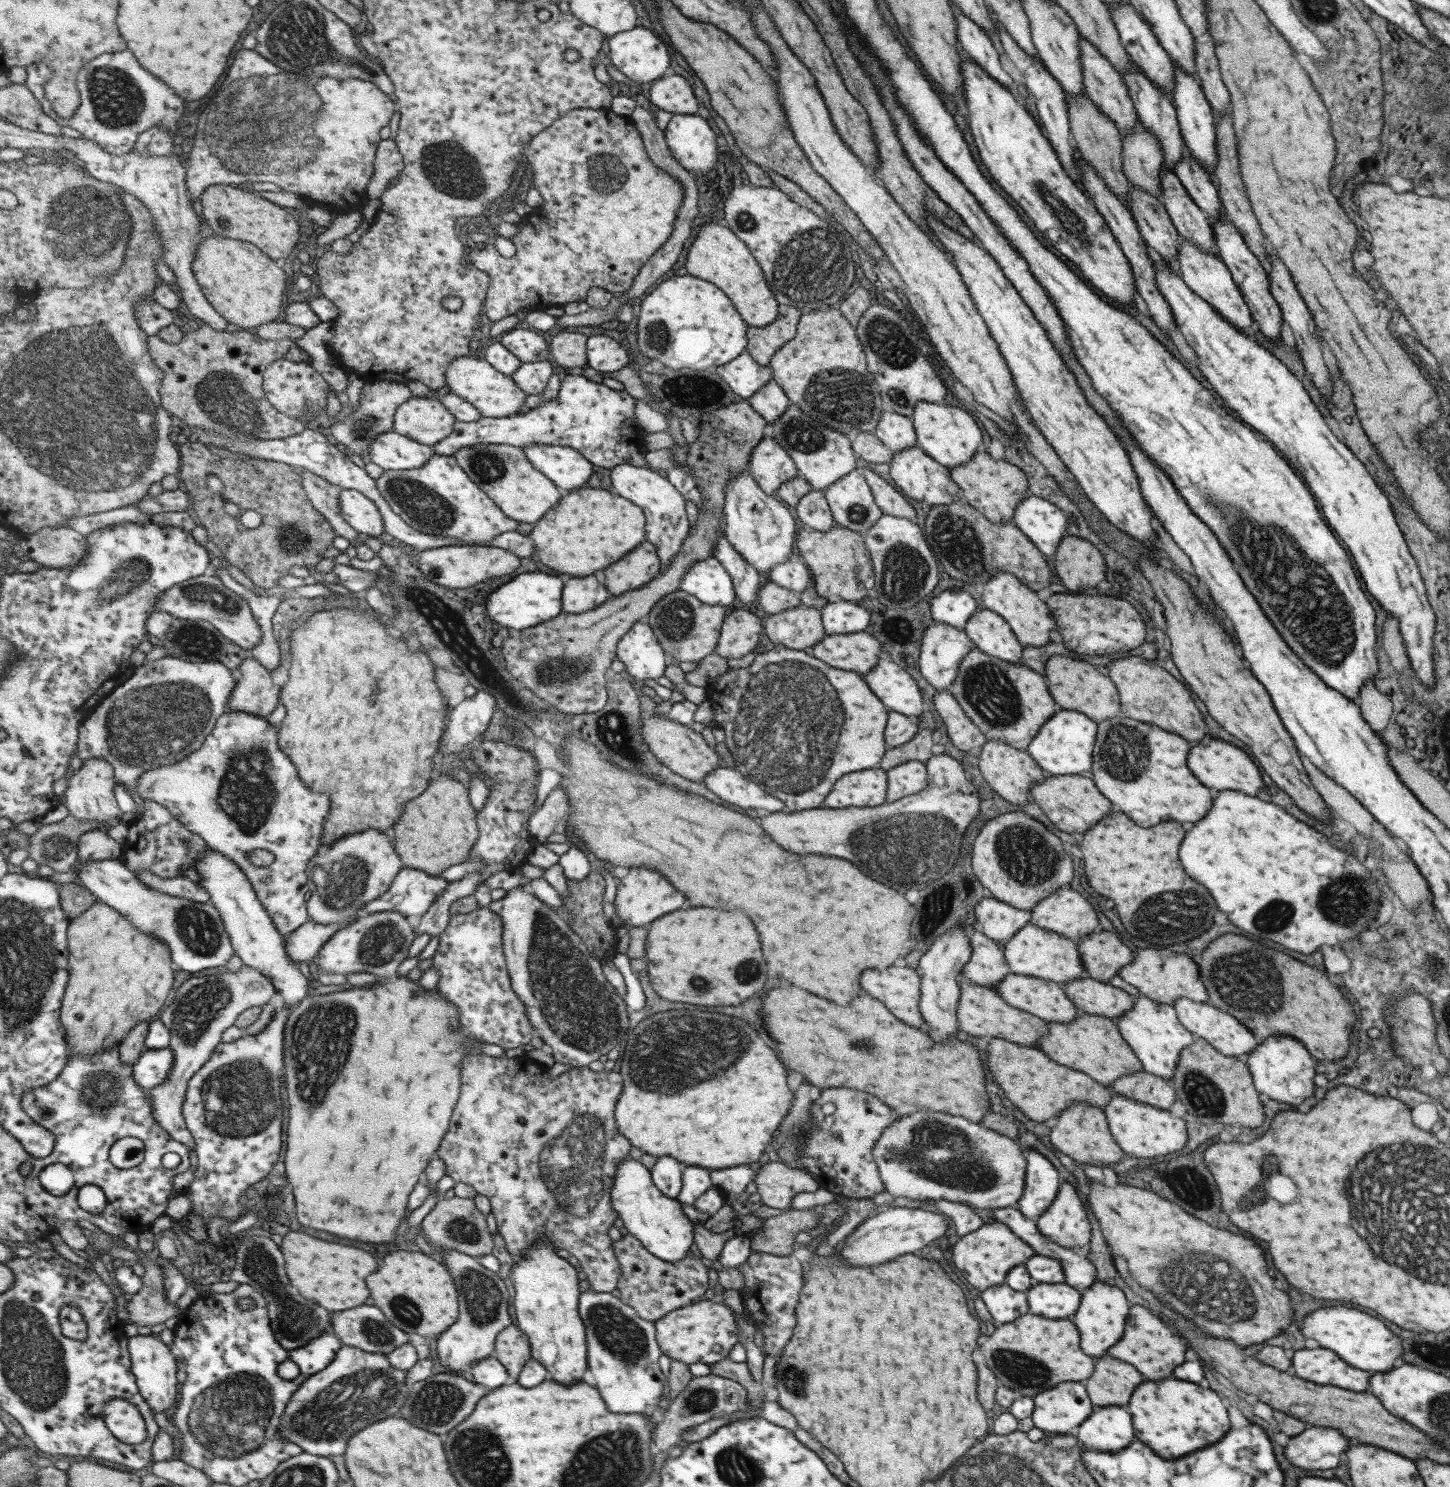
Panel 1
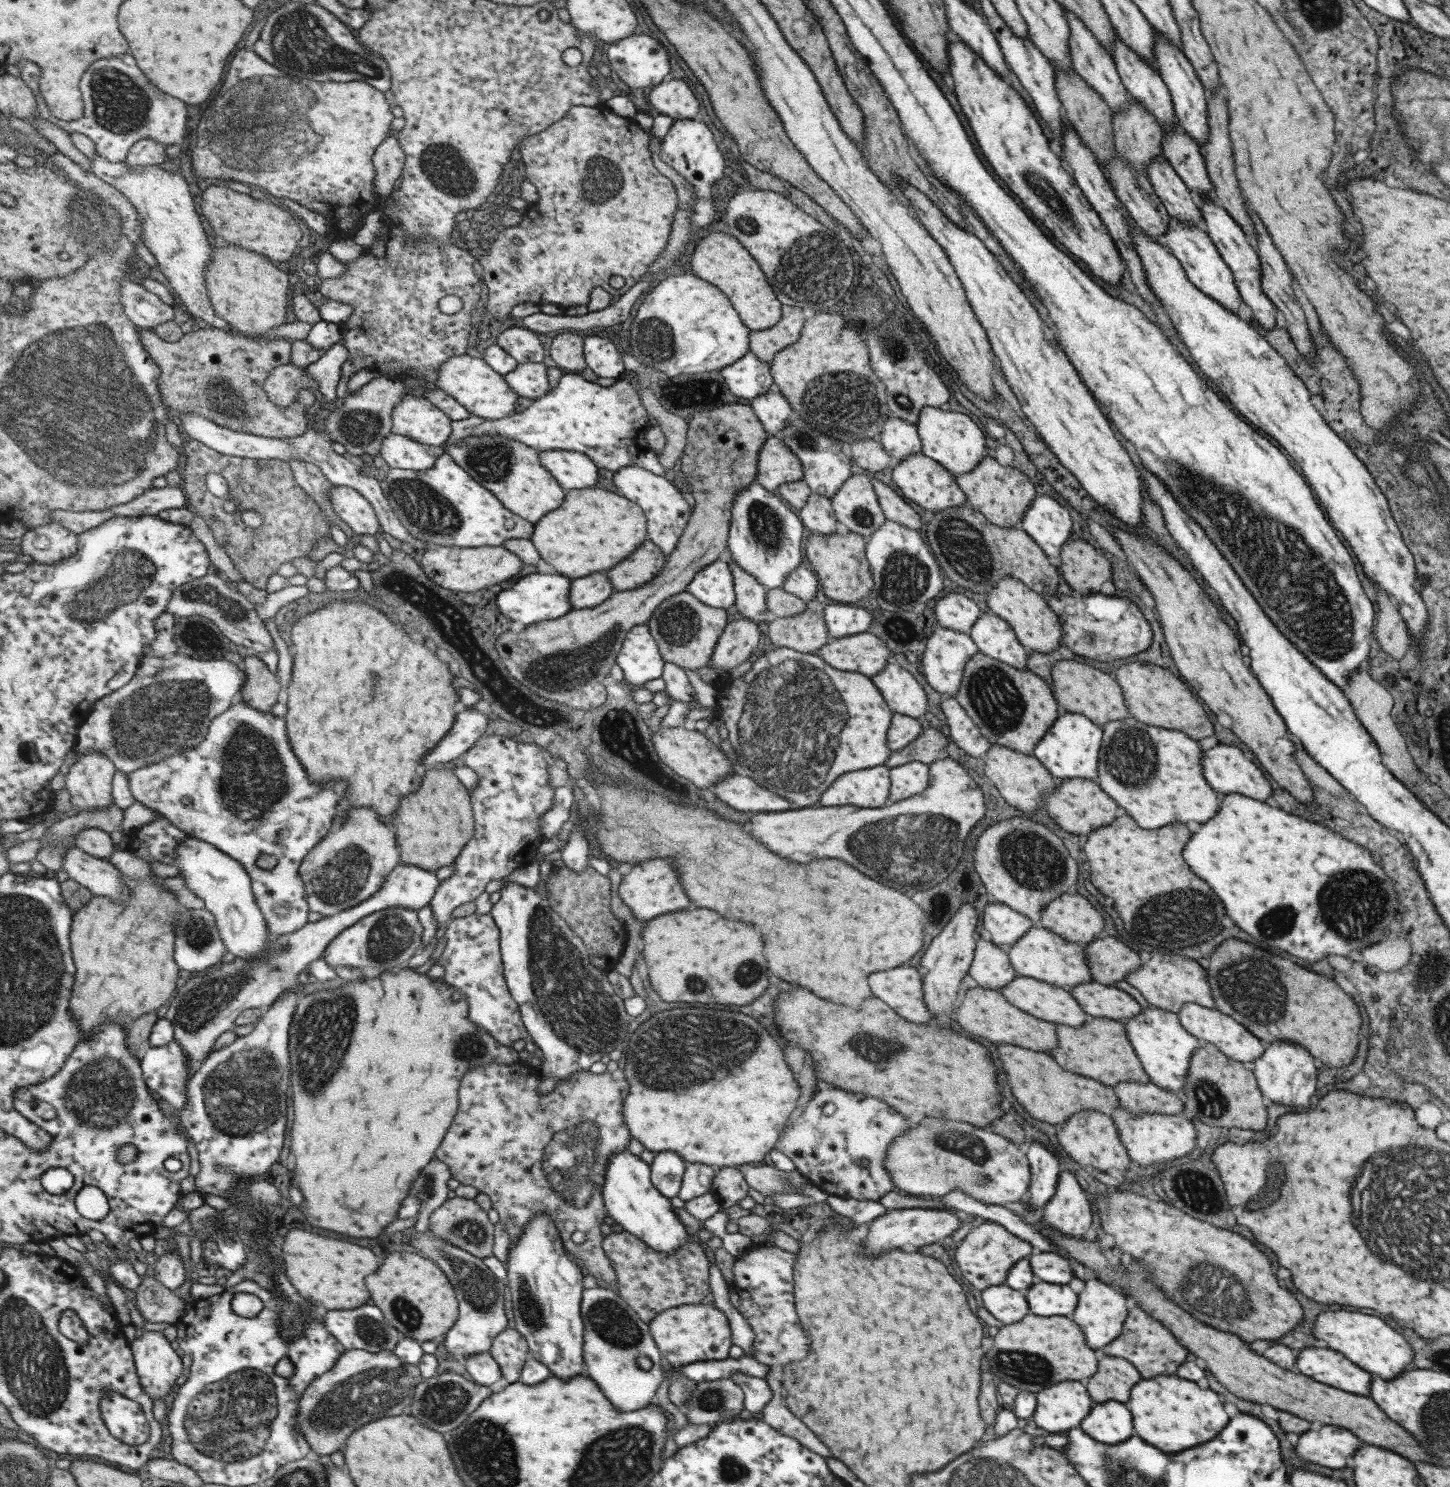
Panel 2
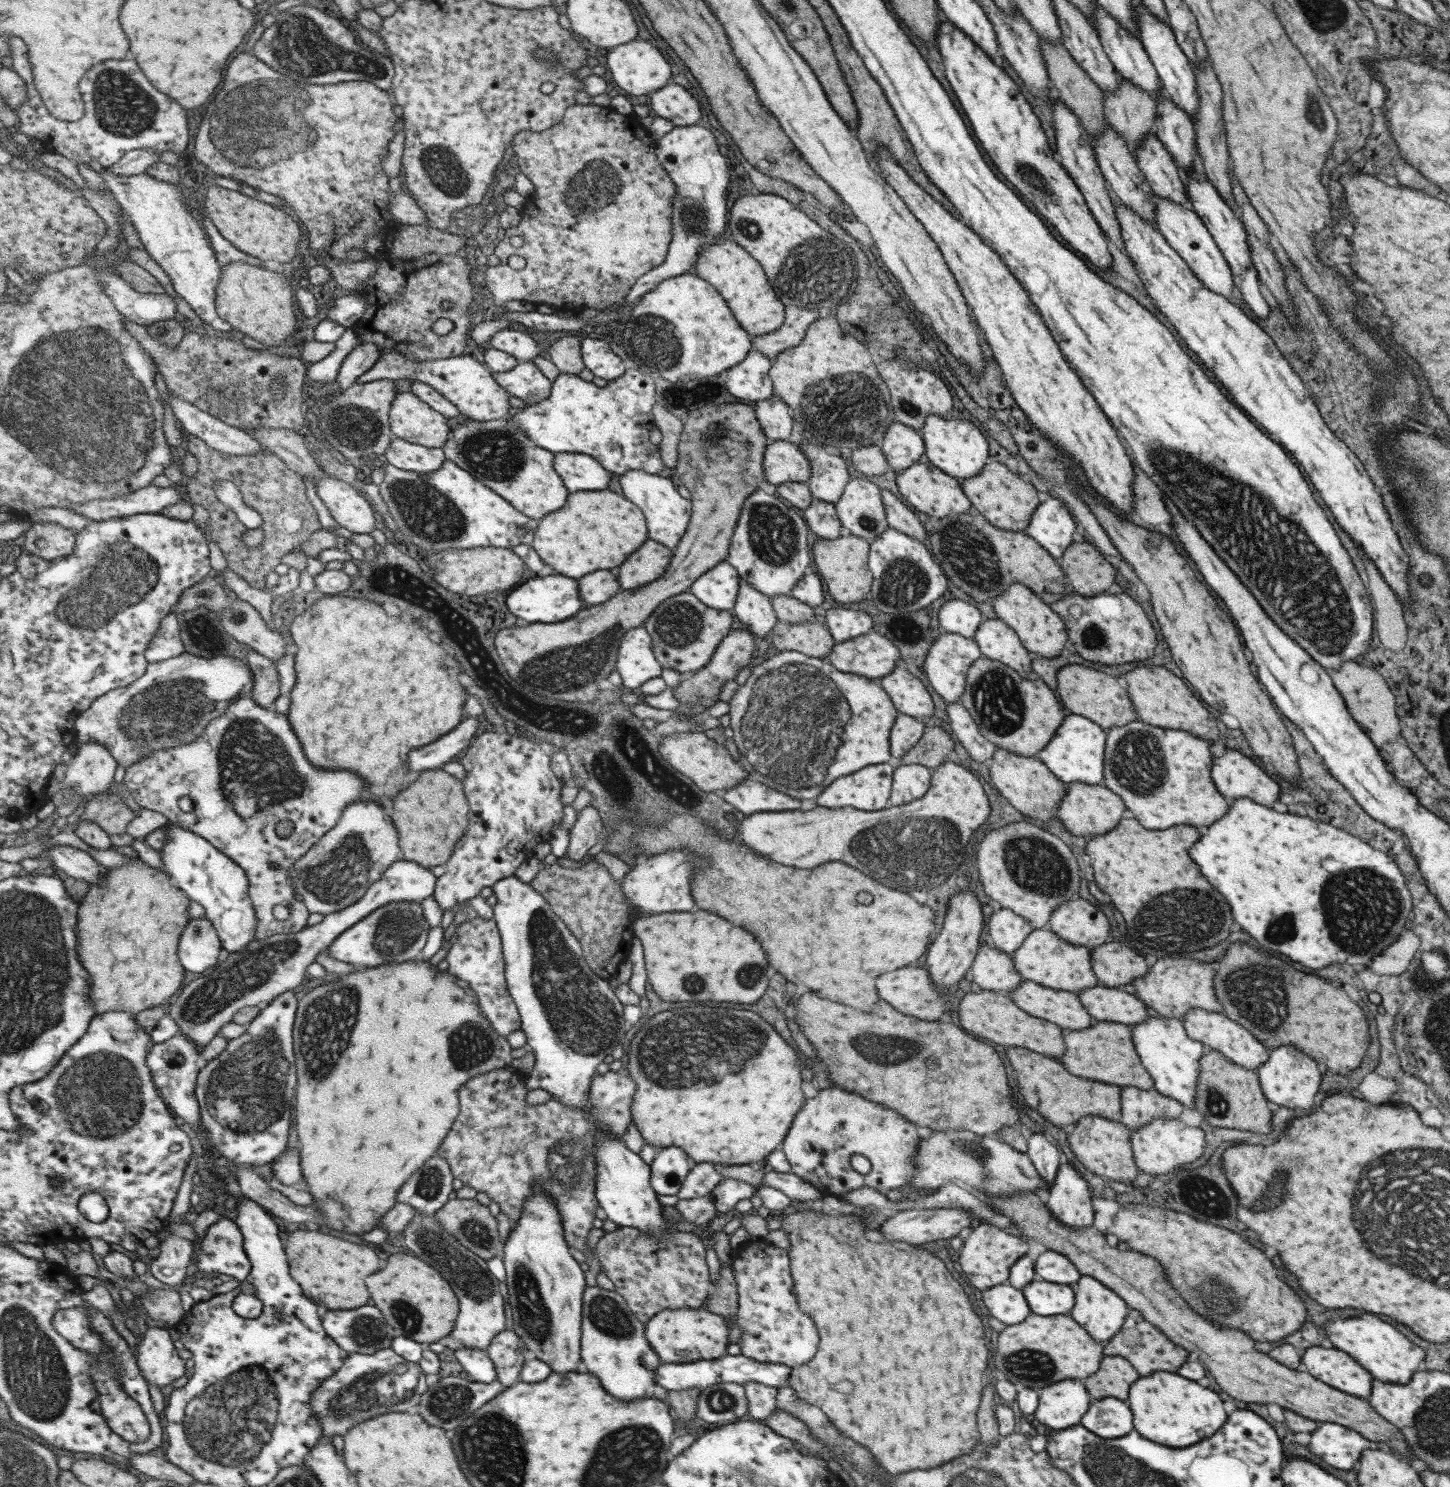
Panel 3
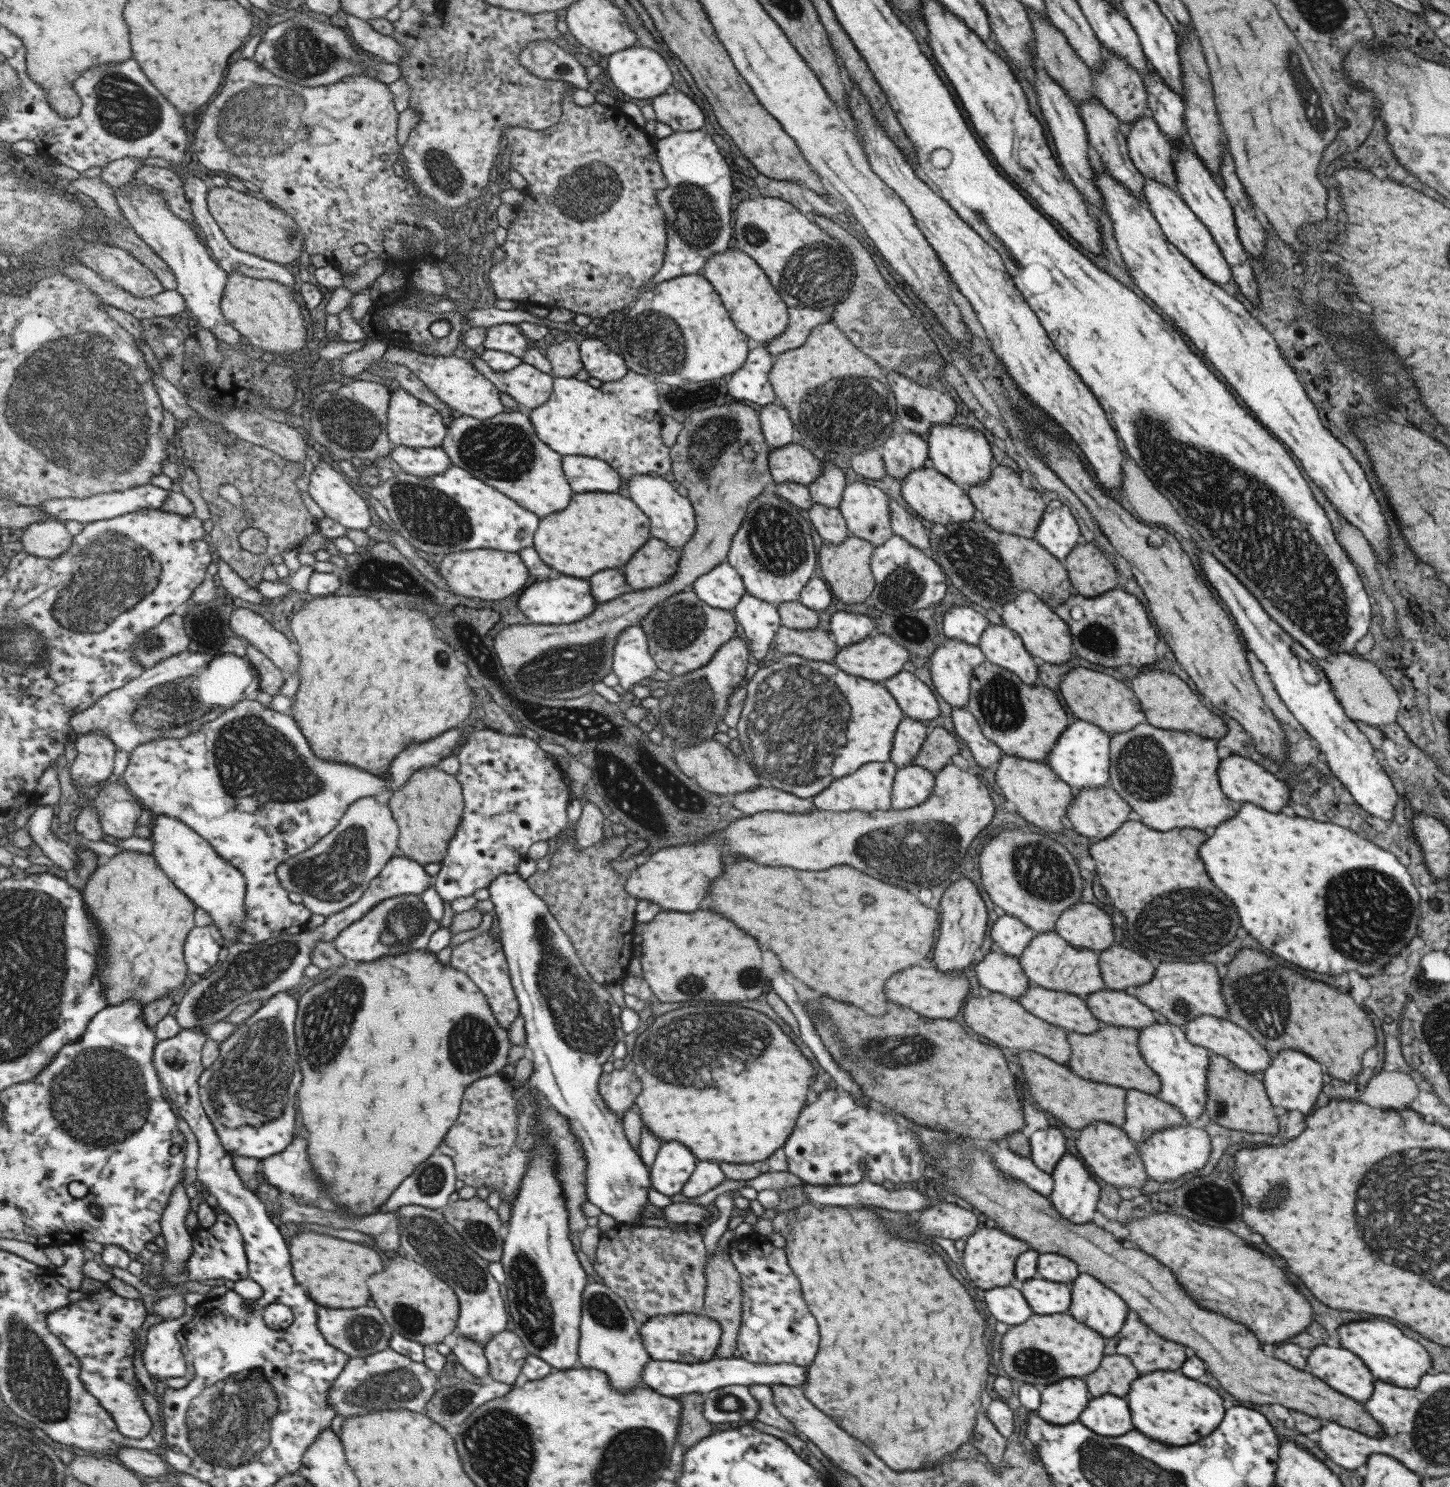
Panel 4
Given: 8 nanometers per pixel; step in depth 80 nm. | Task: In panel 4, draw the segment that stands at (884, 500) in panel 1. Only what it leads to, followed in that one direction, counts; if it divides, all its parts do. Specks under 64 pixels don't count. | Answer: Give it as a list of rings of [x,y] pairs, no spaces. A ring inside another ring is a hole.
[[[891,498],[888,499],[888,505],[890,506],[889,526],[892,535],[903,538],[903,541],[921,551],[932,552],[933,539],[929,539],[925,534],[925,528],[919,519],[913,518],[909,512]]]

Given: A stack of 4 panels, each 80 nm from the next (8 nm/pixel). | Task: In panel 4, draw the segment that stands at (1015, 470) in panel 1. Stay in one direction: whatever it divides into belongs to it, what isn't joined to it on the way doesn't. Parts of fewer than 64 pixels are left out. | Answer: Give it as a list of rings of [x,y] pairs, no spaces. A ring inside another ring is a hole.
[[[994,465],[990,477],[983,484],[967,486],[965,494],[974,506],[978,518],[996,532],[1033,539],[1037,523],[1043,515],[1046,500],[1033,489],[1021,485],[1019,475],[1009,467]]]

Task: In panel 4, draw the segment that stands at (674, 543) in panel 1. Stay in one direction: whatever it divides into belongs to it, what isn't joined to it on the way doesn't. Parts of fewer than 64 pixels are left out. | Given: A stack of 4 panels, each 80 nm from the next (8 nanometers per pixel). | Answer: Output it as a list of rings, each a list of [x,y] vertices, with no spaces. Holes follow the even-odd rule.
[[[636,474],[629,480],[630,497],[643,509],[651,519],[652,537],[667,542],[669,546],[681,550],[695,533],[694,507],[690,499],[679,495],[676,482],[671,477]]]

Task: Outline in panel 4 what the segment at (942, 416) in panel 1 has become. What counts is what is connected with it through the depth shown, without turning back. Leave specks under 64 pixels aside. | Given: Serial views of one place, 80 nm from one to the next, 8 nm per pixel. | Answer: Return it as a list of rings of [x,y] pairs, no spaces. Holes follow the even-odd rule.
[[[932,424],[926,438],[928,458],[933,462],[933,468],[962,488],[983,484],[989,477],[994,459],[987,439],[978,430],[958,424]]]

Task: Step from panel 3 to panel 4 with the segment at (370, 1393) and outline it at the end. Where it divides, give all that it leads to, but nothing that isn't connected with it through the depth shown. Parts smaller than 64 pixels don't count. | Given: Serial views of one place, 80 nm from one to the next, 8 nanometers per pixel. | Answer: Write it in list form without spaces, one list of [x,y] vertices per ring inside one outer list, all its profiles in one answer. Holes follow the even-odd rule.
[[[389,1347],[365,1358],[351,1358],[334,1382],[328,1401],[334,1406],[336,1414],[342,1415],[344,1420],[353,1415],[384,1410],[407,1409],[427,1415],[427,1405],[441,1387],[437,1380],[438,1373],[425,1362],[415,1362],[413,1357]]]

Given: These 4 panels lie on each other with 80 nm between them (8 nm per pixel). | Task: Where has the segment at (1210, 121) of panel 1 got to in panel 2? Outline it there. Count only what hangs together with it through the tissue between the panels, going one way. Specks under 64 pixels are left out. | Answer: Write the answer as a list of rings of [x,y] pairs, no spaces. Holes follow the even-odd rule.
[[[1155,34],[1155,44],[1153,44],[1153,57],[1157,65],[1158,76],[1166,86],[1172,103],[1173,113],[1180,124],[1180,127],[1196,142],[1199,149],[1207,140],[1207,102],[1206,93],[1202,84],[1194,74],[1187,58],[1173,44],[1167,42],[1167,38]]]

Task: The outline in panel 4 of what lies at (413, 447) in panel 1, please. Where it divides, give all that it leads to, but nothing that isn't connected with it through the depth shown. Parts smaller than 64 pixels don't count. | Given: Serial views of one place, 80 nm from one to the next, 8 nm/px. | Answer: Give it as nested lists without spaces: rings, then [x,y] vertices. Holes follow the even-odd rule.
[[[395,446],[391,452],[393,460],[400,464],[400,468],[407,474],[413,474],[418,477],[437,476],[446,472],[454,462],[450,454],[441,447],[437,448],[411,448],[410,446]]]

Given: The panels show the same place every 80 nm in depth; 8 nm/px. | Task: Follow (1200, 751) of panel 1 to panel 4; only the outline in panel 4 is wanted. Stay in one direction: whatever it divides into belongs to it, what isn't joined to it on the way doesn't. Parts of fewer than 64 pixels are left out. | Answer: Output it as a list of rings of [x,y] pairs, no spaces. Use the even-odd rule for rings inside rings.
[[[1235,754],[1229,755],[1219,761],[1216,775],[1220,789],[1229,801],[1239,802],[1239,804],[1250,803],[1273,813],[1279,813],[1279,810],[1289,801],[1290,788],[1277,779],[1273,773],[1265,771],[1259,763],[1253,762],[1250,758]]]

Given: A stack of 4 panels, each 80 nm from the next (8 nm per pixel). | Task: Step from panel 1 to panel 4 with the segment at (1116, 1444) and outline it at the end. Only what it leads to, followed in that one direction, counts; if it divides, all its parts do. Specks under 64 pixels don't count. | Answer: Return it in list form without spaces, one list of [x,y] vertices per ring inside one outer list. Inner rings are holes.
[[[1101,1394],[1087,1402],[1087,1406],[1079,1414],[1078,1421],[1101,1436],[1119,1436],[1131,1430],[1129,1408],[1123,1398],[1113,1394]]]

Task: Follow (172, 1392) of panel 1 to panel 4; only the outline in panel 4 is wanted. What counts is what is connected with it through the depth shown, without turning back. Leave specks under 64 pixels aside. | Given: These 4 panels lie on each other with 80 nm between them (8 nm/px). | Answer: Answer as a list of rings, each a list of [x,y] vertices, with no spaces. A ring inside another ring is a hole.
[[[187,1305],[185,1316],[166,1319],[149,1328],[143,1353],[143,1363],[155,1382],[164,1378],[179,1378],[187,1372],[187,1362],[177,1333],[193,1318],[195,1308]]]

